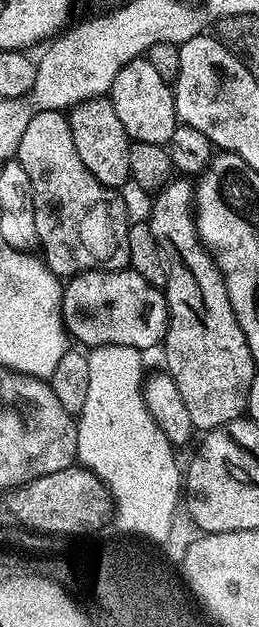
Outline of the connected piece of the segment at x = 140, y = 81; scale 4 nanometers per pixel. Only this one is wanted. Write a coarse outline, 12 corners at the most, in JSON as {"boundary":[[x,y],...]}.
{"boundary":[[140,56],[107,96],[130,142],[168,146],[175,89]]}

